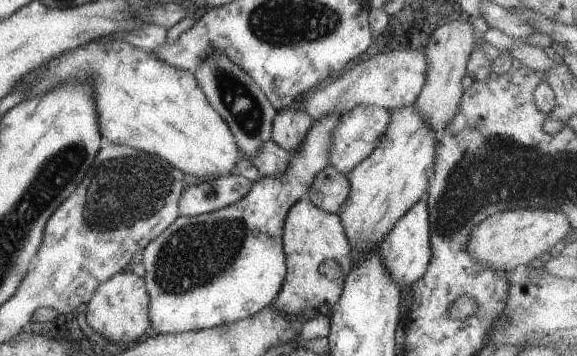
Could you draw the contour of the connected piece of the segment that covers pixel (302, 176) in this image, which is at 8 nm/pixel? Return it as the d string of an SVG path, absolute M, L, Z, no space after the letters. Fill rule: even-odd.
M332 113L332 115L328 115L328 117L320 117L320 119L314 120L312 127L308 129L308 135L304 137L304 143L300 145L300 149L296 149L296 151L292 152L292 159L288 161L288 169L284 169L284 173L282 173L280 177L266 177L261 175L258 181L252 182L252 187L249 189L248 193L240 199L240 201L216 210L215 212L200 214L198 217L178 217L178 219L176 219L176 221L164 231L164 233L160 233L156 239L153 239L148 245L146 245L144 251L140 253L140 257L142 257L144 269L146 269L144 279L148 295L150 296L148 313L150 318L150 335L156 335L156 333L157 335L166 335L212 329L226 323L240 321L246 317L252 317L252 315L258 313L260 309L272 305L272 302L276 299L278 293L280 293L280 289L282 289L287 273L286 256L282 243L286 215L288 215L288 211L292 205L298 200L306 197L307 191L310 189L314 179L316 179L316 175L329 165L332 133L334 133L338 121L340 121L340 115L338 115L338 113Z

